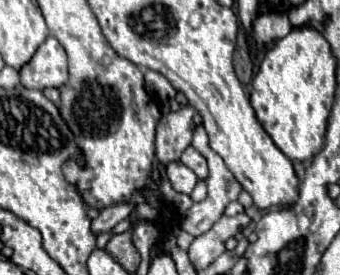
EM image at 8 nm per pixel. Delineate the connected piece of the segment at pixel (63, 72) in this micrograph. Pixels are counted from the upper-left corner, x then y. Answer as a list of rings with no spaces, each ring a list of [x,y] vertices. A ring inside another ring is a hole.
[[[49,36],[33,54],[33,58],[19,68],[19,78],[25,88],[59,88],[67,80],[67,54],[63,46]]]

